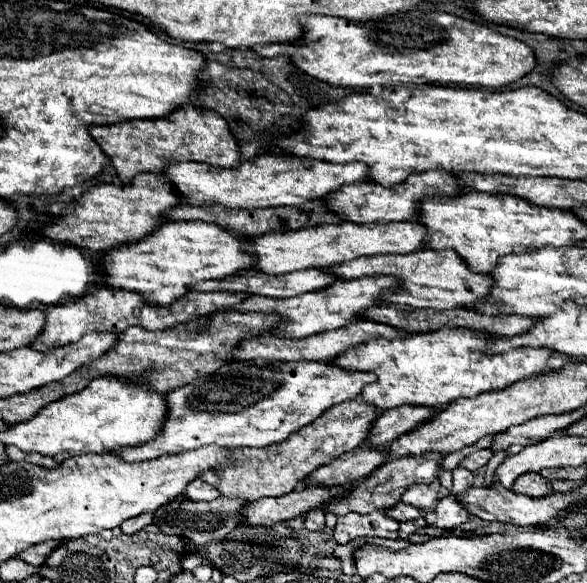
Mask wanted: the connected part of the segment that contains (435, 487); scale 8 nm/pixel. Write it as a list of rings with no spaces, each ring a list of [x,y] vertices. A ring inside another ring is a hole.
[[[436,479],[430,485],[414,485],[408,487],[406,493],[402,495],[404,503],[412,503],[414,507],[434,507],[438,503],[438,491],[440,491],[440,481]]]

